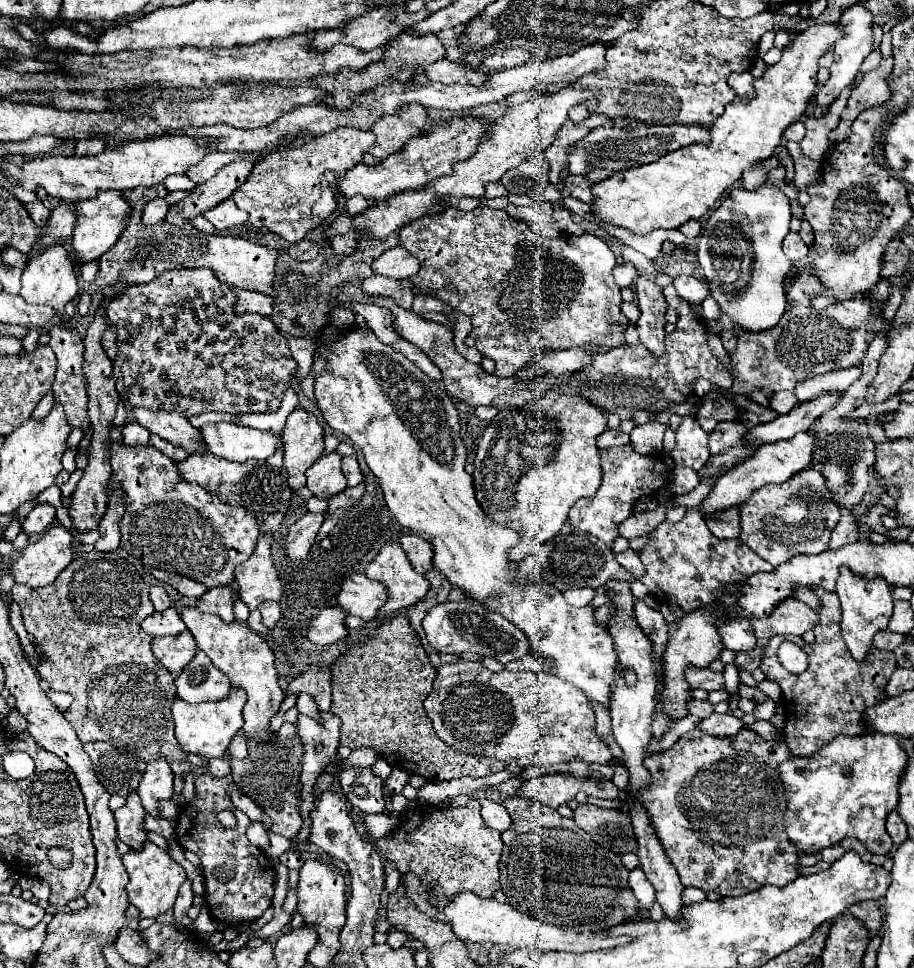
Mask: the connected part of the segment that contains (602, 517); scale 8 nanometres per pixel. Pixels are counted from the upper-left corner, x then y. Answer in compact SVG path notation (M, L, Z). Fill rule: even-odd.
M630 445L626 447L610 447L600 449L602 461L602 483L594 497L578 499L570 509L568 521L572 527L594 535L608 547L618 537L618 525L632 513L632 503L642 497L652 497L660 487L664 487L670 479L670 469L664 461L654 461L654 457L638 455Z

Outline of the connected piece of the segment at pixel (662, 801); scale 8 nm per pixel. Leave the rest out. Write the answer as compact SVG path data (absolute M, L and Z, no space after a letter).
M694 729L686 735L682 735L668 751L664 753L652 753L644 759L644 765L650 771L650 783L634 793L634 801L642 803L642 807L646 807L650 825L654 827L654 833L658 837L658 841L662 843L670 863L674 865L674 869L680 875L680 881L684 887L698 887L702 891L716 891L722 897L738 897L738 895L746 895L752 891L758 891L762 885L786 885L788 881L794 881L798 877L798 851L794 851L794 847L790 847L790 841L786 839L784 827L782 827L782 817L786 813L786 795L782 795L782 789L778 785L778 771L776 765L790 759L790 751L788 747L782 747L782 743L766 743L764 739L758 739L758 735L754 735L752 731L740 731L734 737L714 737L708 735L700 729Z

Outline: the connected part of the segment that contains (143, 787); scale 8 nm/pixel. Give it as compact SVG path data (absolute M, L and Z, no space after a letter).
M158 759L146 765L146 771L140 779L136 793L140 795L142 805L148 815L160 817L158 803L162 799L172 797L172 779L174 779L174 773L170 771L170 765L164 759Z

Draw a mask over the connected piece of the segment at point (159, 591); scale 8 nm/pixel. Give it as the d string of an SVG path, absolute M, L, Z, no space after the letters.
M162 585L150 587L150 601L154 603L156 611L164 611L164 609L168 609L172 605L172 601L168 599L168 595L166 595L166 591L164 591Z

